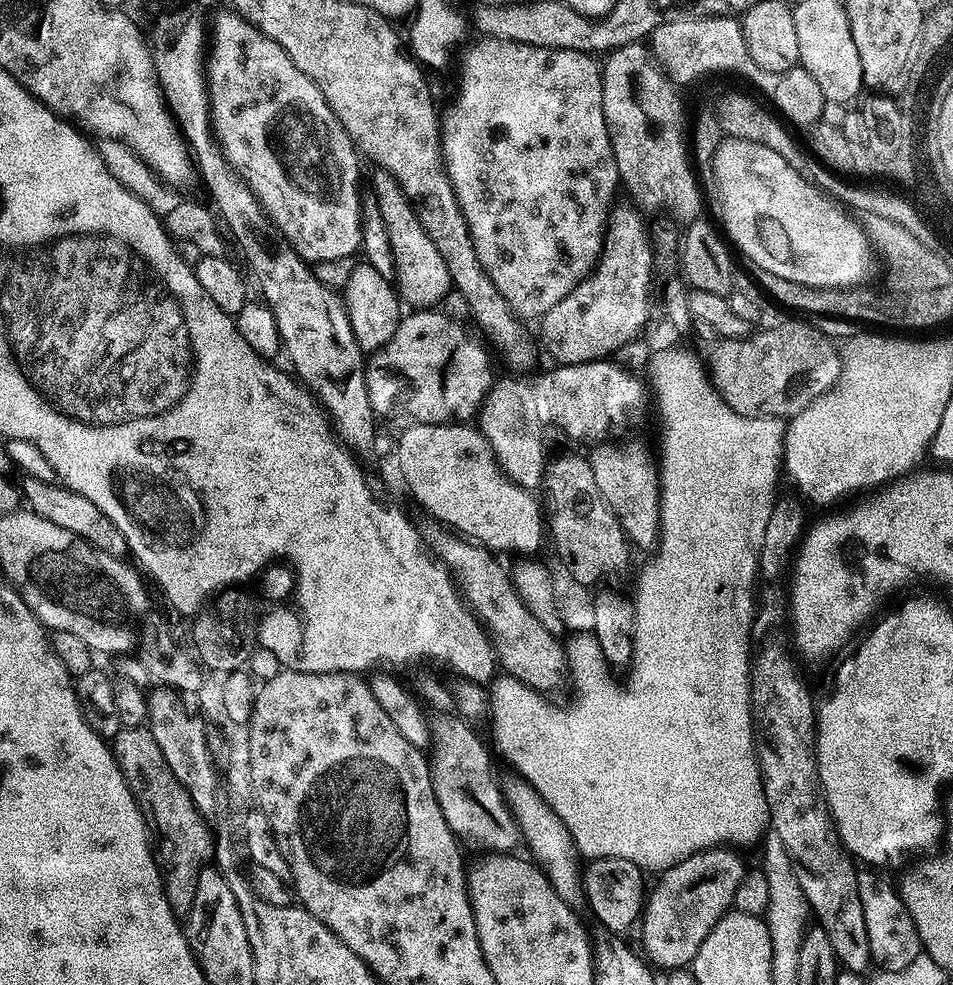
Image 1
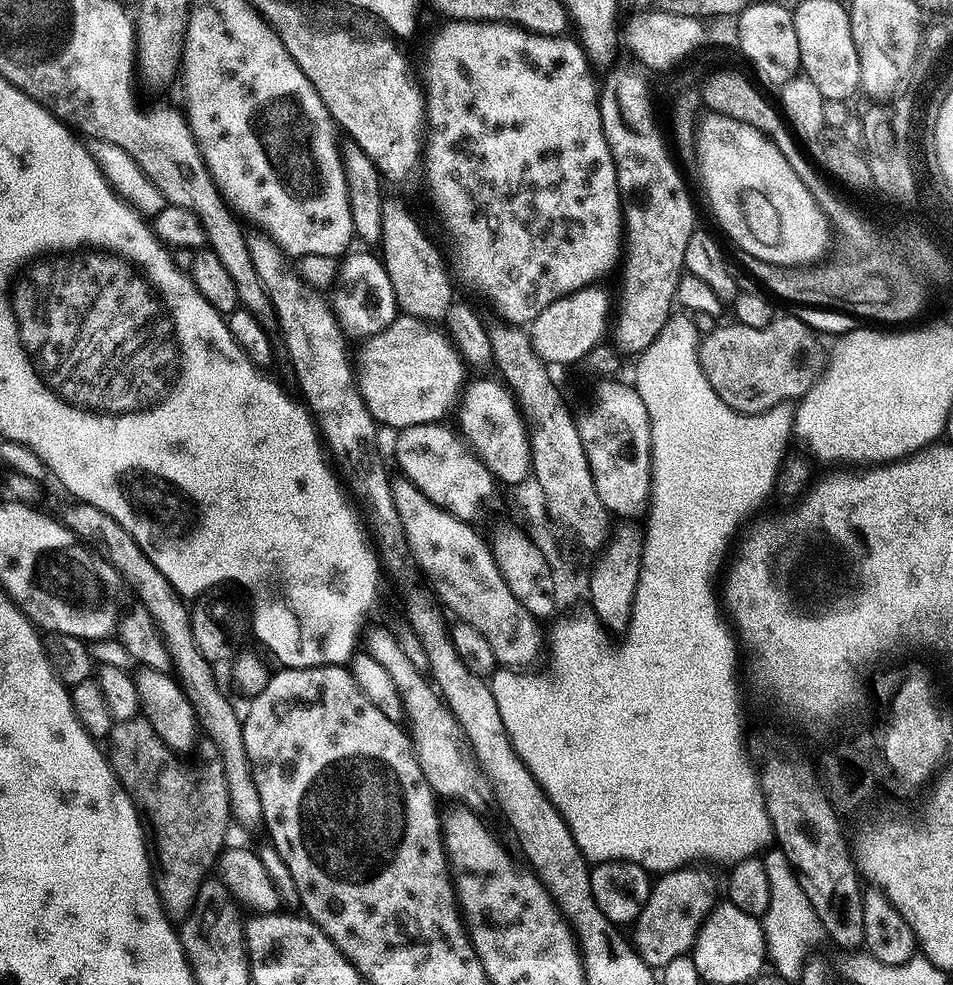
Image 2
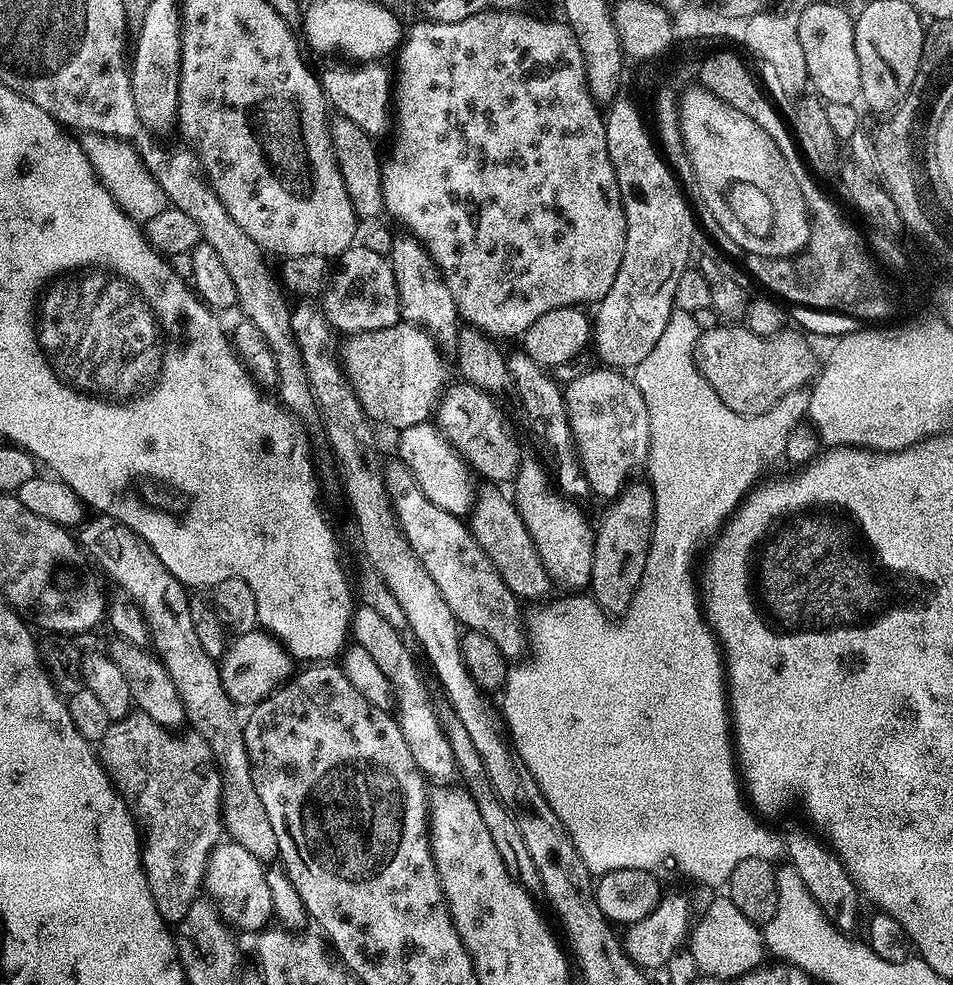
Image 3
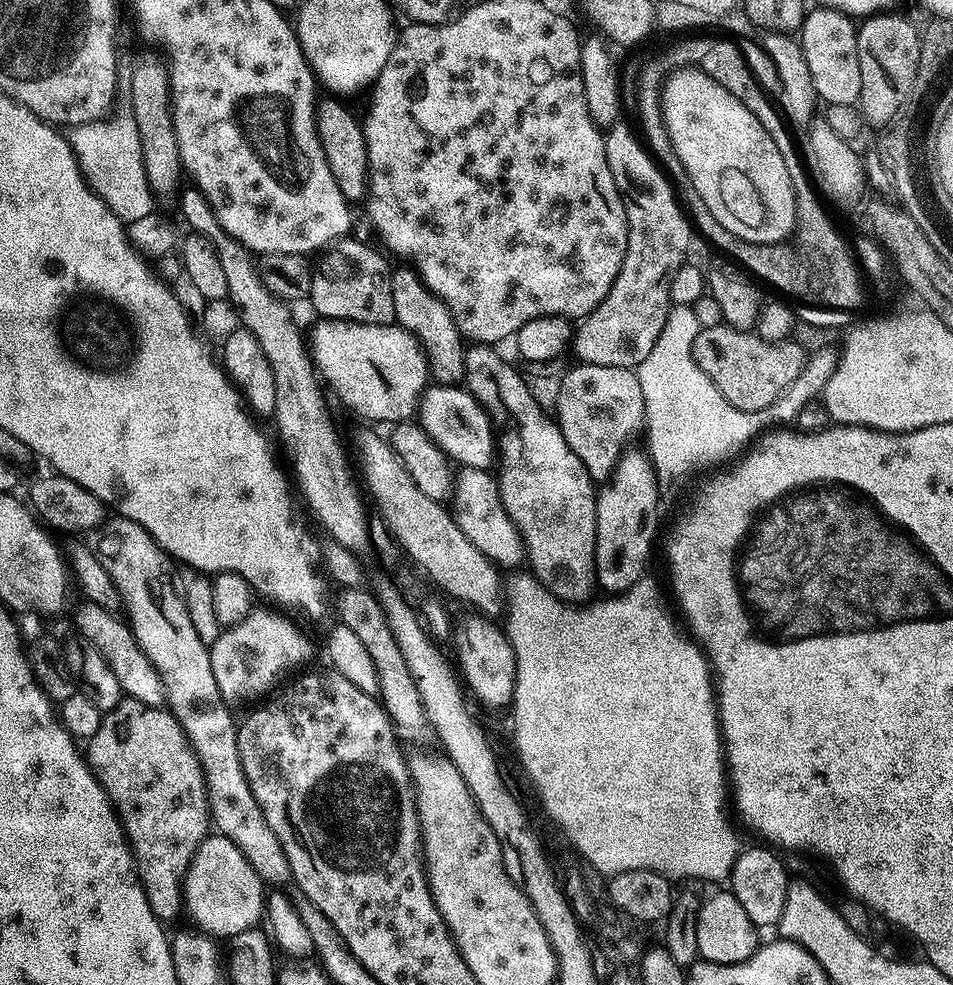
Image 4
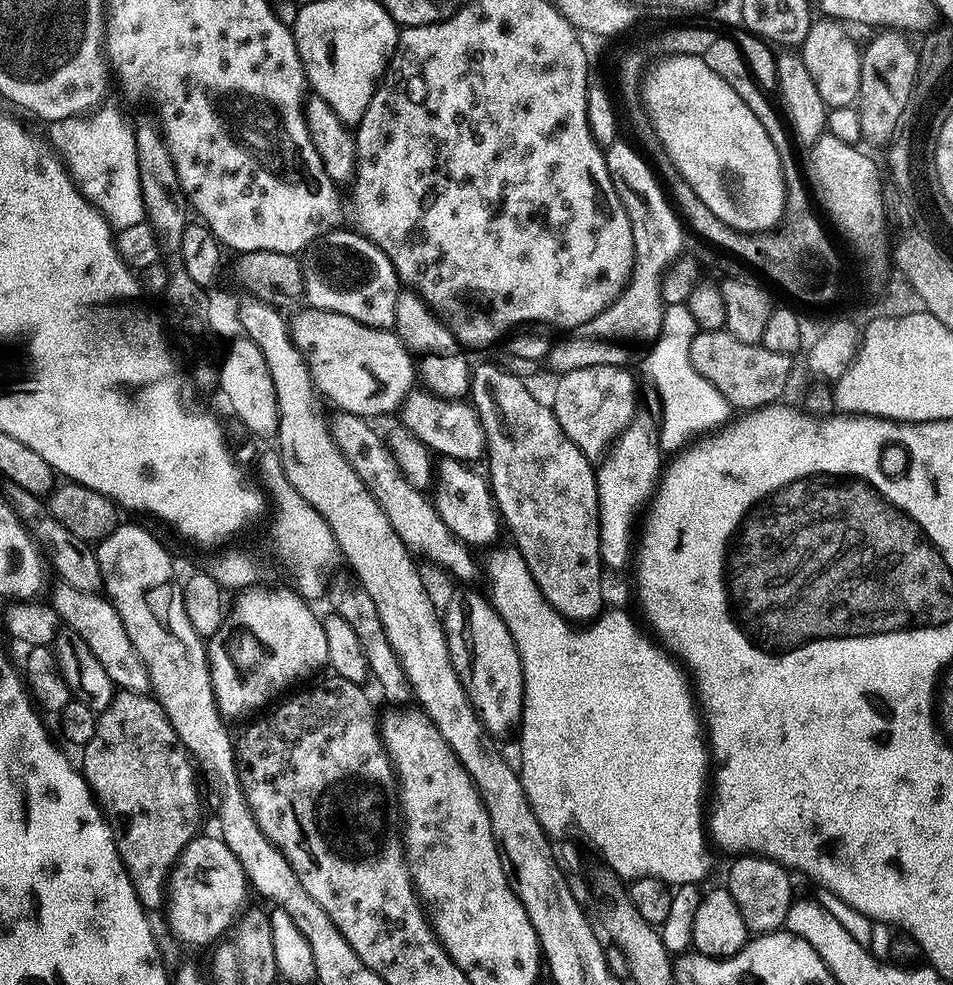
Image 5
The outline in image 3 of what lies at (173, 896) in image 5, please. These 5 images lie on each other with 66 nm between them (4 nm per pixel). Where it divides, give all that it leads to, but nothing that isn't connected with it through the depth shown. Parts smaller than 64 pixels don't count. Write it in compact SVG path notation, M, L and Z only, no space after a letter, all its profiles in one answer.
M221 842L213 850L212 857L208 859L208 869L204 872L207 893L216 901L221 915L229 925L237 929L245 928L249 934L263 929L273 919L270 886L266 886L264 870L265 865L254 858L254 854L246 850L246 846L235 842Z

